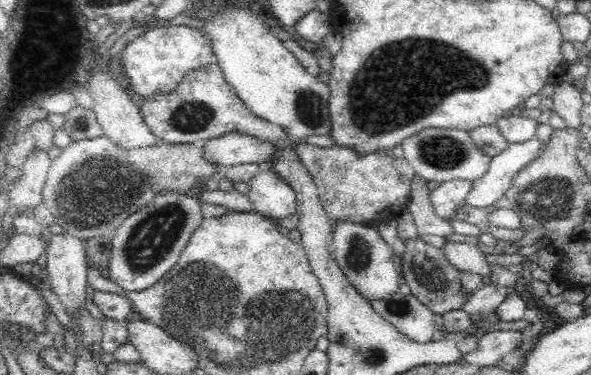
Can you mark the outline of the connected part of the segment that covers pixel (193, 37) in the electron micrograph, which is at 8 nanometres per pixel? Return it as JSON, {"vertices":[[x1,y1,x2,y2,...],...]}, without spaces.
{"vertices":[[185,25,150,28,128,42,120,54,120,65,136,102,156,90,164,90,164,92,174,90,187,70,210,63,216,65,214,53,211,53,207,40,203,39,198,30]]}

